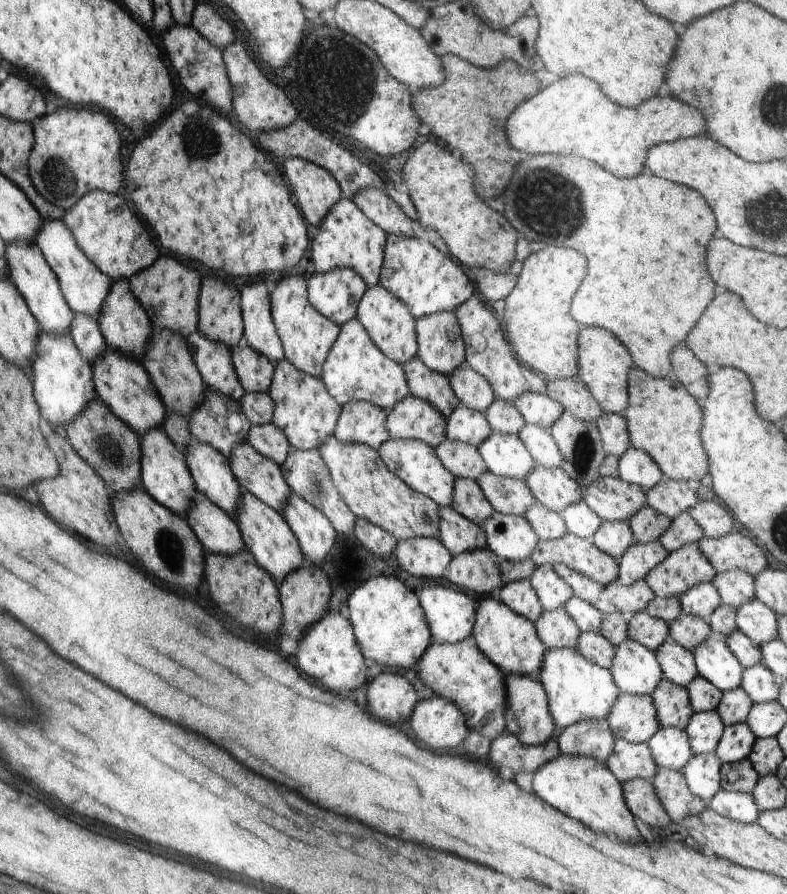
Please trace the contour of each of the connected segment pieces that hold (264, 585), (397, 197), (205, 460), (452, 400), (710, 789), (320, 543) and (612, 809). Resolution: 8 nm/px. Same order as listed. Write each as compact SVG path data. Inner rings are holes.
M246 546L230 555L206 554L205 580L214 602L224 612L228 612L234 620L242 622L244 626L252 626L254 630L262 634L274 632L282 627L283 608L279 597L278 582L258 566L255 556Z
M296 118L291 125L285 126L284 129L260 131L260 134L258 134L258 144L260 144L260 148L272 152L272 156L276 156L274 159L278 163L287 158L302 157L304 160L325 168L338 181L342 196L344 197L352 198L353 194L357 193L360 189L380 189L389 194L394 199L394 202L400 205L400 208L406 212L408 218L412 220L418 218L418 214L416 214L417 210L414 208L414 203L408 193L400 192L400 190L387 186L374 173L374 170L370 169L367 160L361 161L354 154L354 151L351 153L335 140L328 140L318 130L314 130L306 120L298 120Z
M194 438L183 452L198 492L234 518L242 488L233 475L229 459L212 445Z
M412 357L403 364L409 393L430 403L446 418L462 404L456 398L445 374L430 370L420 358Z
M715 752L693 755L681 770L690 792L708 802L721 789L722 765Z
M291 490L282 516L292 529L302 554L312 564L320 564L336 542L335 528L326 515Z
M563 755L549 760L533 772L534 792L552 808L572 816L574 820L586 824L592 830L606 834L616 834L622 840L638 840L638 828L634 815L624 798L622 783L610 772L605 763L596 762L594 758Z

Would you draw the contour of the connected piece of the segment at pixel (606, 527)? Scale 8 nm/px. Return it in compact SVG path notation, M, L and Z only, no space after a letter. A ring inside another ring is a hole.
M602 521L591 538L602 552L620 562L622 555L636 542L629 521Z

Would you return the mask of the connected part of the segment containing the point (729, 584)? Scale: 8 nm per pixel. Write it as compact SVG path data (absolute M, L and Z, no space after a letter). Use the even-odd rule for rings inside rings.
M732 569L726 572L717 572L711 583L716 587L721 602L733 606L735 610L755 597L755 578L745 570Z

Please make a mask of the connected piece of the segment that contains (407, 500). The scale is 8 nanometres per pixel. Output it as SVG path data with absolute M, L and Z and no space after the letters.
M332 434L318 450L334 486L357 518L365 518L390 531L398 541L421 536L439 538L439 506L391 473L375 448L362 443L343 443Z

